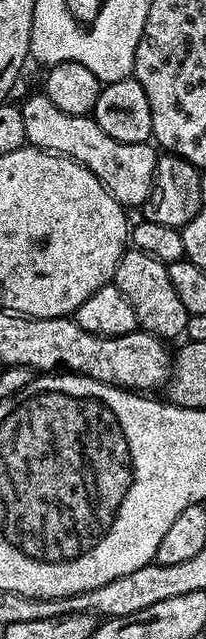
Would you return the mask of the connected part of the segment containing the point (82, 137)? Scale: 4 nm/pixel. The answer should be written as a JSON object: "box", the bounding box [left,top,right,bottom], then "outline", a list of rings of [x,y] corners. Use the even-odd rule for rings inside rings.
{"box":[19,92,158,208],"outline":[[[36,92],[25,102],[19,103],[22,112],[22,124],[26,128],[26,143],[37,146],[39,150],[49,150],[52,154],[62,154],[72,161],[82,164],[96,179],[111,192],[114,200],[118,200],[125,208],[143,207],[150,196],[150,188],[154,184],[154,168],[158,157],[155,145],[148,142],[126,144],[122,140],[114,140],[98,128],[96,119],[83,114],[74,116],[70,112],[62,112],[62,108],[54,105],[43,92]]]}

